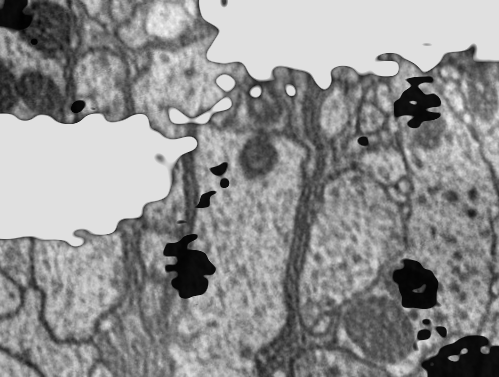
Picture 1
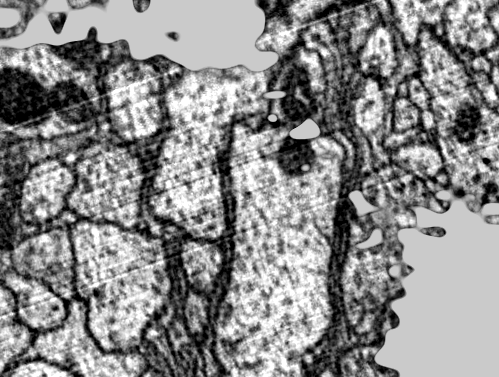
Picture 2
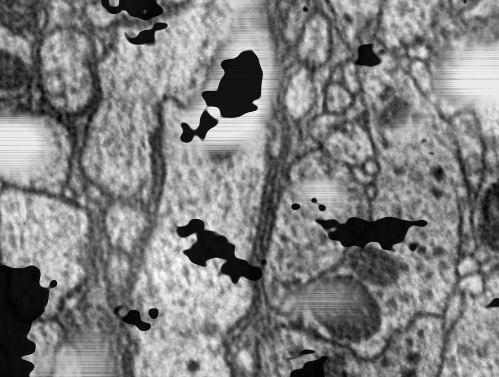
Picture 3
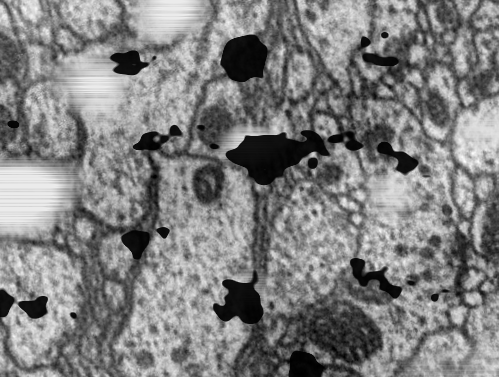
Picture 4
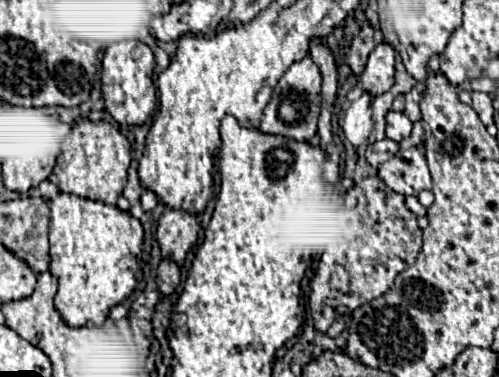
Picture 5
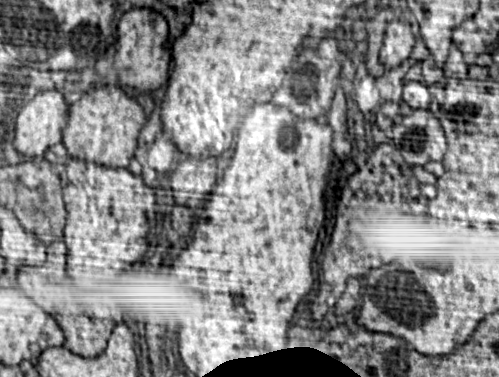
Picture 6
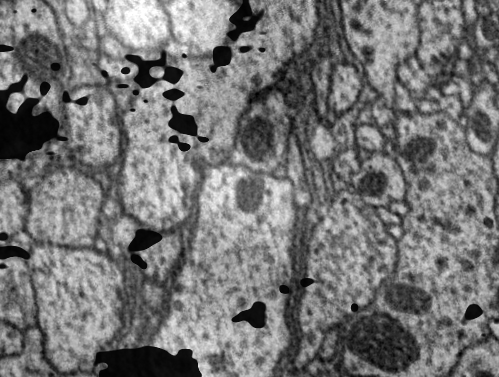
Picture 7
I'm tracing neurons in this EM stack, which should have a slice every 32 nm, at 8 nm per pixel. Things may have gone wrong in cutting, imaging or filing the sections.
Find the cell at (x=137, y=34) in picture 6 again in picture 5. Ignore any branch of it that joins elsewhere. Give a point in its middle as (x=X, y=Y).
(x=128, y=92)

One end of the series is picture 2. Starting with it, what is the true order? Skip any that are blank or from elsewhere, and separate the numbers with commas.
2, 1, 3, 5, 4, 7, 6

